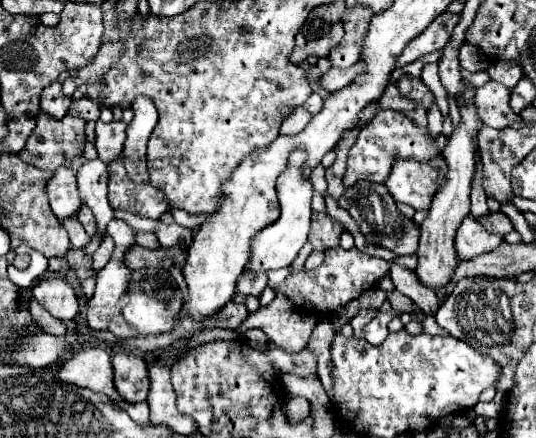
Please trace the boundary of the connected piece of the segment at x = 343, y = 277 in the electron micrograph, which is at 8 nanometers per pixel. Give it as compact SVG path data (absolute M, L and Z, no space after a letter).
M327 249L325 261L311 271L301 271L295 275L289 275L281 285L279 291L289 297L297 307L305 307L311 313L319 311L337 311L339 307L347 305L351 299L357 299L361 293L371 289L377 281L389 275L389 263L377 257L369 257L361 253L359 249Z

